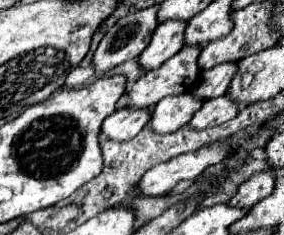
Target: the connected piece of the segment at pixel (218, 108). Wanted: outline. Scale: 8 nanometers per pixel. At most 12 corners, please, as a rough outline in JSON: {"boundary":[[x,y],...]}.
{"boundary":[[225,95],[203,101],[189,121],[207,129],[233,119],[239,105]]}

